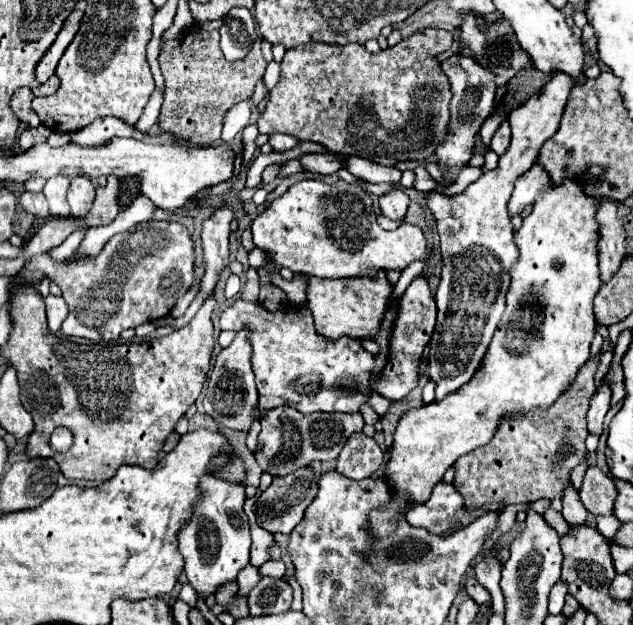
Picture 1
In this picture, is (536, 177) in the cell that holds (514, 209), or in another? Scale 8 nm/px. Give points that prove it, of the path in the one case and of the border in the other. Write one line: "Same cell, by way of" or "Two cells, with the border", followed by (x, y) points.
Same cell, by way of (527, 195)

